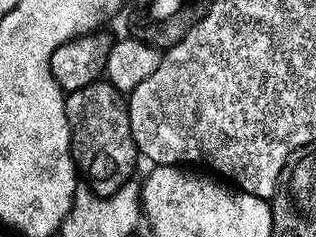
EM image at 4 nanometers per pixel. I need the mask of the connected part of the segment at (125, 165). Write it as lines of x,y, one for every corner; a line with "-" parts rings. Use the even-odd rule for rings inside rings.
97,81
86,85
86,89
67,92
64,96
64,108
72,134
72,160
76,163
77,172
88,178
87,186
96,195
113,195
120,186
133,178
132,170
136,167
138,152
136,142
130,133
128,104
119,89
107,81

